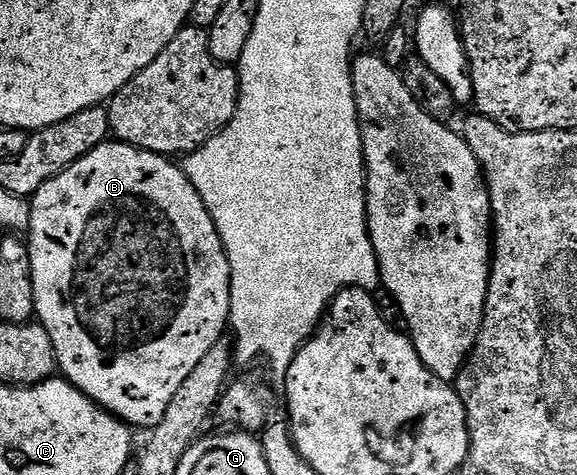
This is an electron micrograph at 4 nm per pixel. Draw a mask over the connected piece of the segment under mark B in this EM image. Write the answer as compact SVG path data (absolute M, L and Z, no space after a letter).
M119 142L99 144L94 150L90 150L90 154L78 158L78 162L74 162L69 168L62 170L62 174L50 178L50 182L46 182L46 186L42 186L42 190L38 190L31 196L30 207L28 209L26 243L28 245L28 253L30 254L30 270L34 278L35 319L44 327L46 334L50 334L50 342L54 342L56 363L59 371L62 373L63 379L69 380L77 390L89 396L99 408L106 409L110 415L117 416L119 420L124 421L125 424L131 426L133 429L156 429L158 422L162 422L162 414L166 414L166 406L170 406L175 392L182 387L182 382L186 382L186 377L194 371L194 366L198 366L198 362L202 362L202 358L206 358L206 354L210 354L210 350L214 350L214 346L225 335L232 315L232 311L230 310L230 262L228 261L227 254L224 253L222 238L218 234L214 218L210 218L210 214L204 205L204 199L202 199L198 194L198 190L190 182L190 178L185 174L183 167L179 163L173 162L167 156L161 156L158 152L148 152L145 148L135 148L132 144L121 144Z

